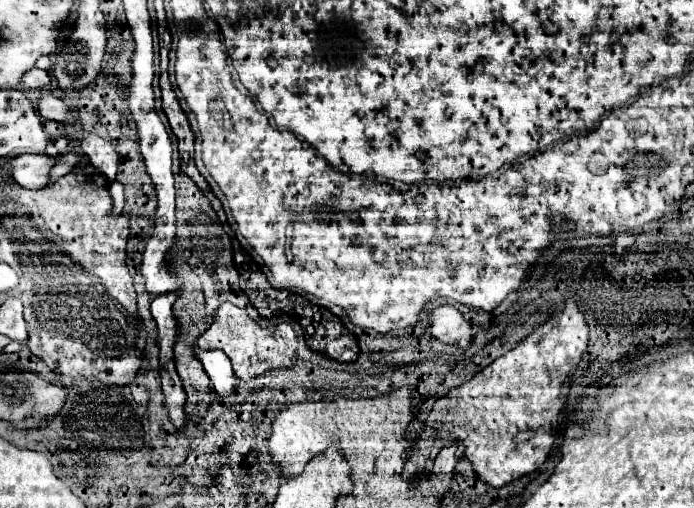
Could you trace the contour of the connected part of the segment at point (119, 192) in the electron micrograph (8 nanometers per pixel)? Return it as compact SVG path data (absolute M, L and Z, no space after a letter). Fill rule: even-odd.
M110 181L110 195L114 199L114 213L124 211L124 185L118 181Z

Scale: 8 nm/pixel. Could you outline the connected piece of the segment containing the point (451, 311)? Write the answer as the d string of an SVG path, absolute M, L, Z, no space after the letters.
M442 305L430 313L430 335L446 345L456 345L460 351L470 347L470 323L452 305Z

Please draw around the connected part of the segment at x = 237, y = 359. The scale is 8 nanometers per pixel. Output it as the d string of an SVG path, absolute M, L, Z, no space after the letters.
M222 303L220 309L216 311L212 327L200 335L198 349L224 351L226 357L232 361L234 375L242 381L248 381L274 369L290 369L296 359L296 333L288 323L282 323L282 329L278 327L264 329L256 321L252 321L244 309L232 303Z

